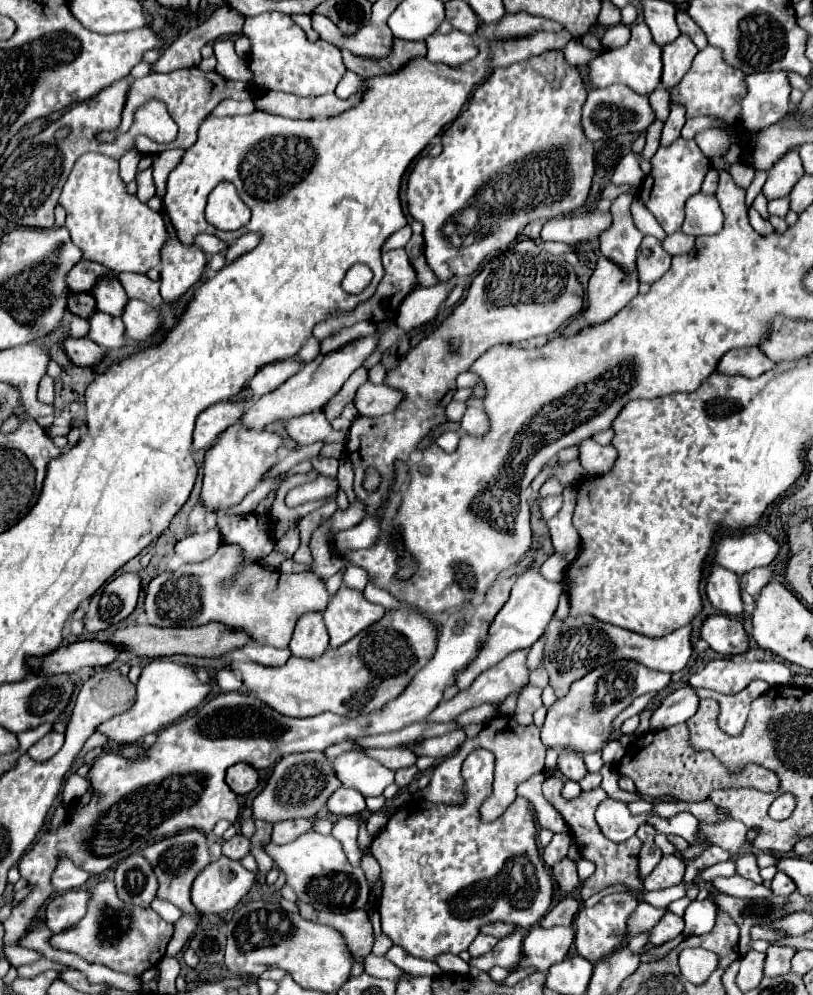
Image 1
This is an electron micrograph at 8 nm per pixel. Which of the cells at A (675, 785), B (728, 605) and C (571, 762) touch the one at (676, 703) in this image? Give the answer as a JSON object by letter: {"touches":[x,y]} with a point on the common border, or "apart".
{"A":{"touches":[668,727]},"B":"apart","C":"apart"}

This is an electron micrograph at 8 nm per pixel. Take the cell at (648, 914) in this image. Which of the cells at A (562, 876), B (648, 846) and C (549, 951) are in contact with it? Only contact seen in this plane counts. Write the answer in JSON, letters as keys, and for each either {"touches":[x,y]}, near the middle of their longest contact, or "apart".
{"A":"apart","B":"apart","C":"apart"}

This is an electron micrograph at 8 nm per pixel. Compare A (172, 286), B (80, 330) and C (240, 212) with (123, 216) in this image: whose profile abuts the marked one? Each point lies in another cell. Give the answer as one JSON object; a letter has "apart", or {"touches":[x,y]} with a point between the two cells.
{"A":{"touches":[165,244]},"B":"apart","C":"apart"}

